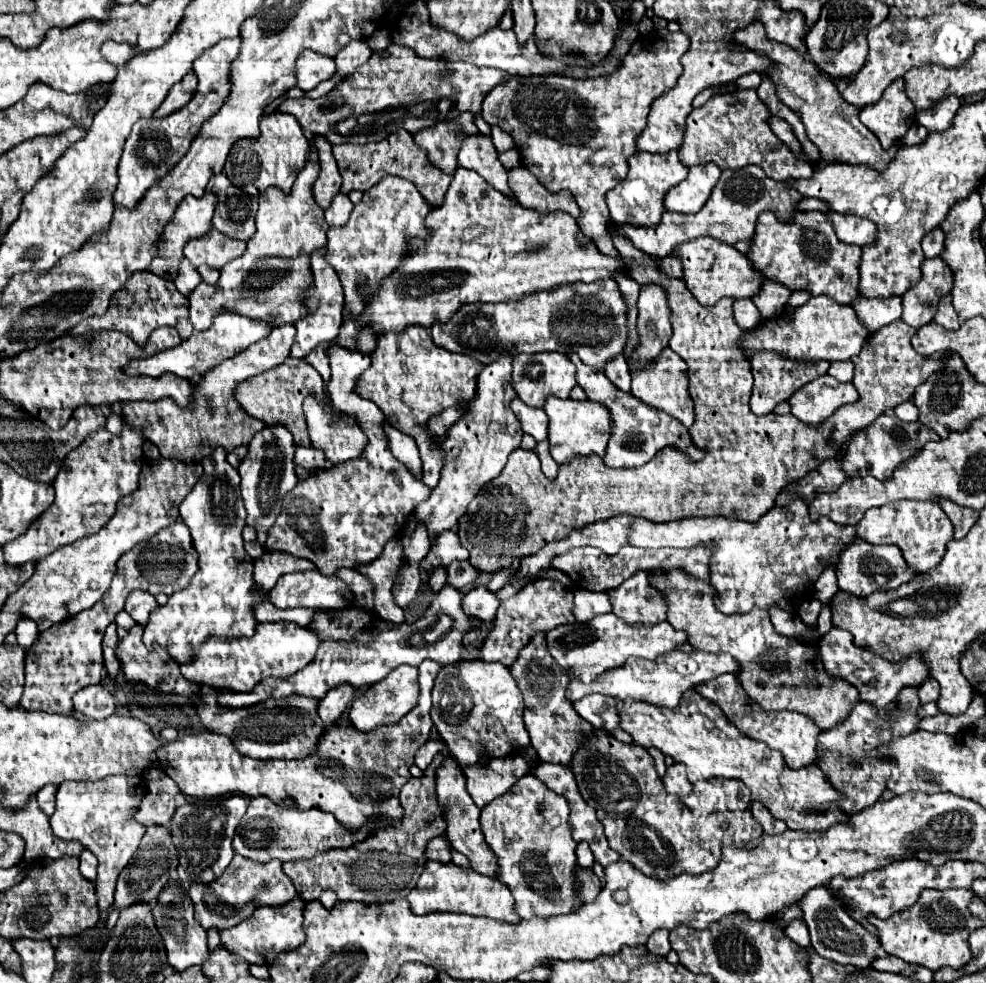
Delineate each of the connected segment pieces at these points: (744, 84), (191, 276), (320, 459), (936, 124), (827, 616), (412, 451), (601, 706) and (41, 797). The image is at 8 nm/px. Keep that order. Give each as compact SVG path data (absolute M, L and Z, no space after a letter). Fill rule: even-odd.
M748 73L736 81L736 87L738 89L756 89L760 85L760 81L762 81L760 73Z
M184 259L182 263L180 263L180 269L178 269L178 277L176 277L176 287L178 287L178 291L182 293L182 295L188 295L198 283L200 283L202 279L200 279L200 275L198 275L198 271L196 271L196 267L194 265L190 265L190 261L188 259Z
M296 445L294 465L296 465L296 467L304 467L306 471L324 469L324 467L326 467L326 455L324 455L322 449L316 449L316 447L300 447L300 445Z
M946 97L944 101L940 101L940 105L936 105L936 109L930 109L928 113L920 113L920 117L916 117L916 119L928 131L942 133L952 127L952 121L954 121L954 115L958 109L960 109L960 99Z
M824 605L822 607L822 611L820 611L820 617L818 617L818 637L816 639L820 639L824 633L828 633L828 629L832 629L834 625L832 625L832 609L828 607L828 605Z
M384 421L384 431L386 431L386 437L388 437L388 445L390 445L392 455L398 461L402 461L414 477L422 479L422 461L420 461L420 455L418 455L418 447L416 447L414 437L398 431L388 421Z
M586 695L584 699L576 701L574 709L584 717L588 723L592 723L596 729L614 731L620 727L620 715L616 709L616 701L608 695Z
M50 784L44 786L37 794L36 800L38 802L39 807L43 810L43 812L49 817L55 811L55 794L57 792L58 785Z

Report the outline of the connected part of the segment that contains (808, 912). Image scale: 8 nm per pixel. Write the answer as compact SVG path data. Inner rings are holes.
M816 887L814 891L806 893L800 899L800 909L804 911L804 923L808 925L812 947L822 957L828 957L830 961L836 961L840 965L856 967L870 967L874 963L874 959L878 957L876 951L880 947L880 939L866 927L862 927L858 921L854 921L848 913L844 913L840 903L832 899L832 895L824 887Z

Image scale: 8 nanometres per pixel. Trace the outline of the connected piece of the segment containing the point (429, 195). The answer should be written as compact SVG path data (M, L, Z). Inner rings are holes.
M398 129L396 133L388 135L386 141L380 141L380 143L334 145L332 153L334 153L334 159L336 159L340 175L342 175L342 193L346 193L346 195L352 189L368 191L372 185L376 185L376 181L380 181L386 175L398 175L398 177L412 181L416 185L416 189L422 193L422 197L430 205L438 207L438 205L442 205L442 199L444 199L446 189L452 179L452 175L444 175L440 169L430 165L430 161L426 159L426 153L414 143L412 133L408 133L406 129Z

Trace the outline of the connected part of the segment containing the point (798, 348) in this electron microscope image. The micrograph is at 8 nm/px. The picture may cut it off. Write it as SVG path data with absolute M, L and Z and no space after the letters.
M818 295L818 297L810 297L802 307L798 307L792 321L784 321L782 317L764 321L764 325L758 331L744 337L742 349L780 351L796 361L820 361L820 359L844 361L860 353L868 337L870 331L864 327L864 323L858 319L856 311L850 305L840 305L828 295Z

